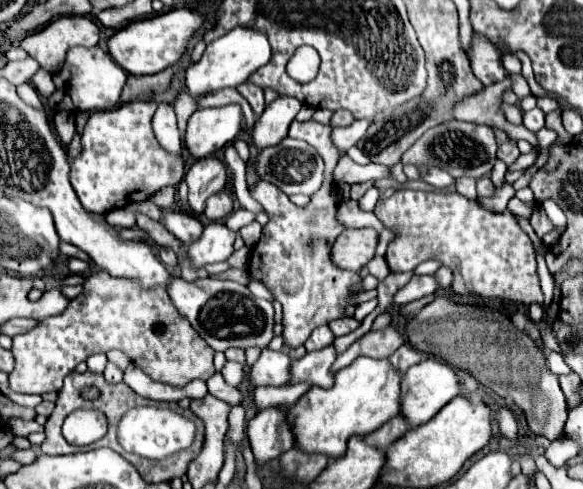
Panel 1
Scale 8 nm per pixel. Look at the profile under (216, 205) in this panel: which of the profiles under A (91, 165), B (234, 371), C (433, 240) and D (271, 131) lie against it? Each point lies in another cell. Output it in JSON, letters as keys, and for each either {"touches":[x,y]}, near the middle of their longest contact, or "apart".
{"A":"apart","B":"apart","C":"apart","D":"apart"}

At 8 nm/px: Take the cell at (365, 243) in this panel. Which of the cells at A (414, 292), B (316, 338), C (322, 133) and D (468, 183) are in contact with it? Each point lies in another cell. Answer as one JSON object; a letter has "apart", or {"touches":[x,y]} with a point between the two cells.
{"A":"apart","B":"apart","C":{"touches":[331,254]},"D":"apart"}

